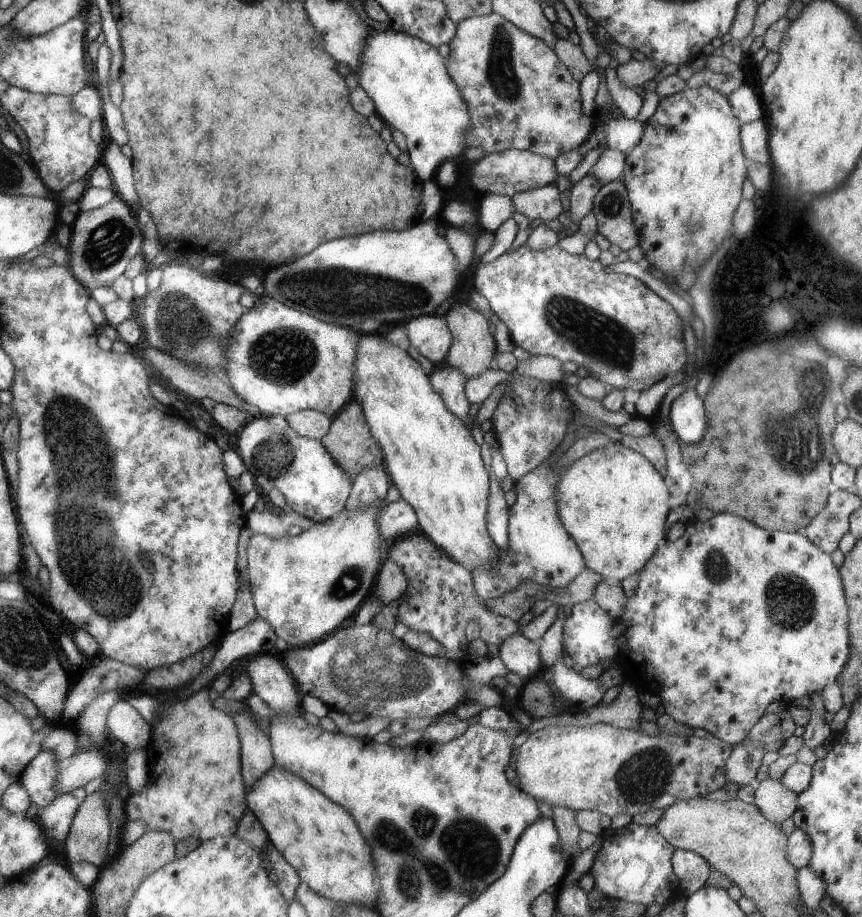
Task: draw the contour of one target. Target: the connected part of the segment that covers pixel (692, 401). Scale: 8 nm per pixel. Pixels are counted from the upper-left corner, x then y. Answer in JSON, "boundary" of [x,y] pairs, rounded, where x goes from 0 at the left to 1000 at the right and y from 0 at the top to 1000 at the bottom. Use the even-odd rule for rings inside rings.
{"boundary":[[[797,423],[777,443],[777,466],[790,483],[805,484],[820,470],[820,448],[806,424]]]}

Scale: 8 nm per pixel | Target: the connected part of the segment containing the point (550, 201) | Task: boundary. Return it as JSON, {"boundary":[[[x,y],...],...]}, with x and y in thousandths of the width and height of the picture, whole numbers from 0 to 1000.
{"boundary":[[[646,200],[599,210],[594,218],[599,230],[623,244],[638,242],[653,231]]]}

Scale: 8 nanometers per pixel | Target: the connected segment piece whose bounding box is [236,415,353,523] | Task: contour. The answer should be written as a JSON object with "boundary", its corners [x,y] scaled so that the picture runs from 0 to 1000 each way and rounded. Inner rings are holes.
{"boundary":[[[327,453],[291,456],[282,466],[274,491],[283,503],[284,513],[297,522],[302,535],[323,532],[336,557],[367,570],[385,566],[399,556],[407,541],[410,526],[390,506],[372,480],[345,472]]]}

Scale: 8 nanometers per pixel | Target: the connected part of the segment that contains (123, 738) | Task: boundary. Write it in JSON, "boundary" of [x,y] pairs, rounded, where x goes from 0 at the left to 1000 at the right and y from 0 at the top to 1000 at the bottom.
{"boundary":[[[139,761],[123,782],[125,798],[143,810],[146,819],[169,816],[175,790],[150,766]]]}

